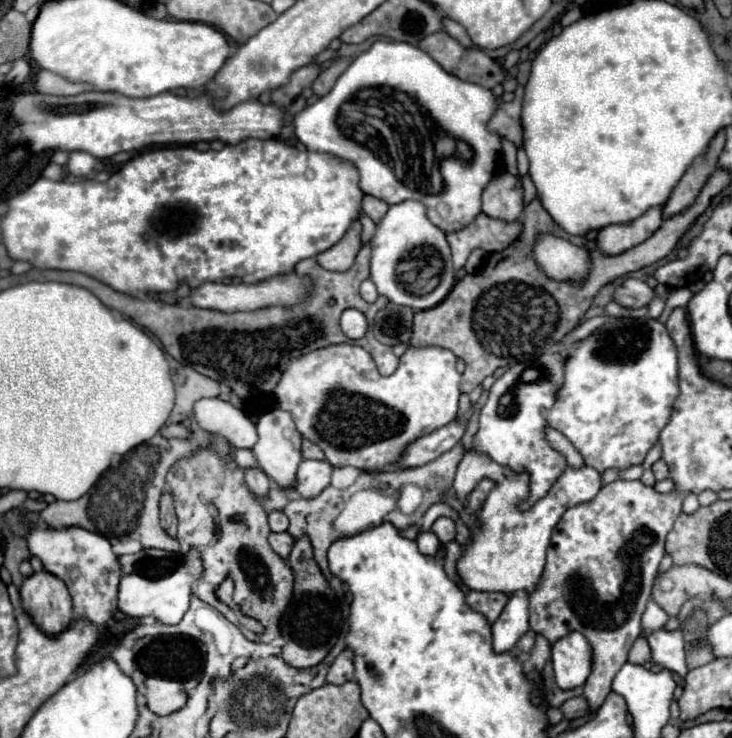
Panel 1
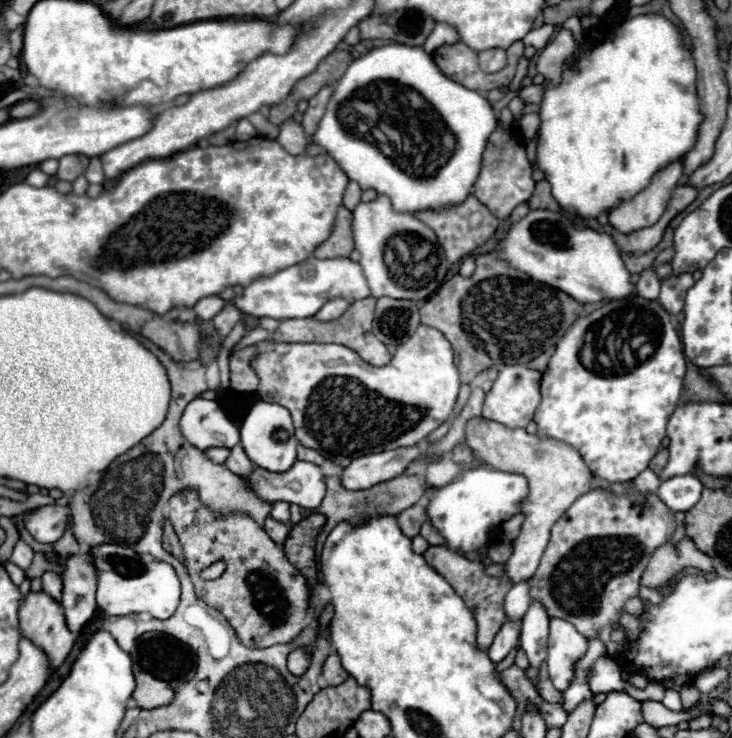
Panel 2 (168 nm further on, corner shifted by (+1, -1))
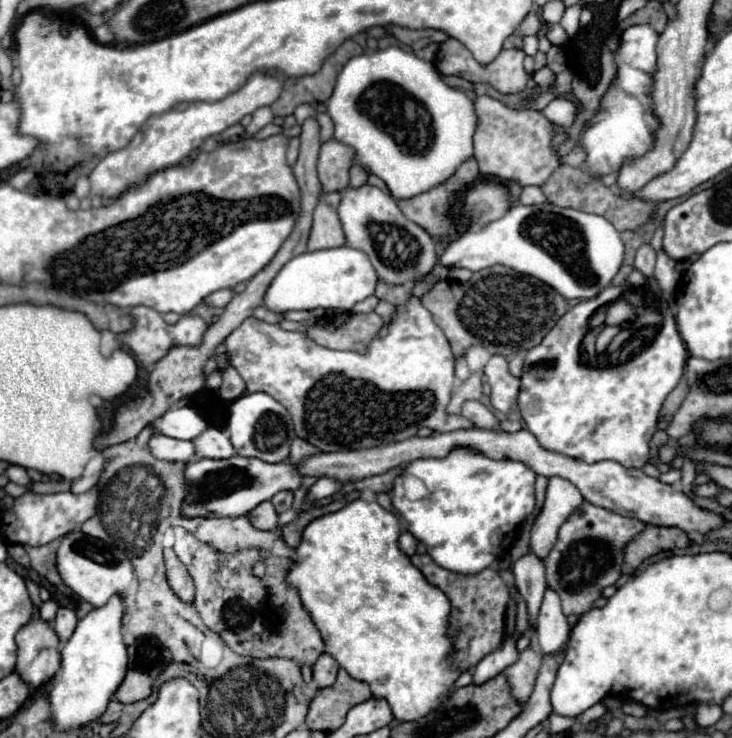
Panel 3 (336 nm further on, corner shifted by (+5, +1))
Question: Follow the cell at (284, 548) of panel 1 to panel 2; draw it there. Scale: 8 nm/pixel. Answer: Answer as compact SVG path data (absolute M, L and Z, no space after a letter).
M267 516L267 520L265 520L265 532L271 536L271 540L283 542L287 538L289 530L291 530L289 524L279 524L277 520L271 520L271 516Z

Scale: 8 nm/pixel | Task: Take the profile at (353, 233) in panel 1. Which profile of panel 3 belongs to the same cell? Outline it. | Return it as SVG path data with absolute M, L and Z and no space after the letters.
M323 194L313 212L313 228L309 236L307 250L321 248L339 248L345 244L345 234L337 216L337 208L341 202L341 194Z

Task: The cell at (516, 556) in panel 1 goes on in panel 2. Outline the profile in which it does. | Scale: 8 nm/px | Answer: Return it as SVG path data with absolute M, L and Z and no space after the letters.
M483 416L471 418L465 428L465 440L473 448L475 456L503 472L519 472L529 480L529 496L521 504L521 512L527 516L519 538L513 542L513 554L505 562L505 574L513 584L529 580L547 548L551 526L567 512L567 508L585 492L591 490L591 470L585 466L581 454L557 440L543 440L527 434L523 428L507 428L499 422Z

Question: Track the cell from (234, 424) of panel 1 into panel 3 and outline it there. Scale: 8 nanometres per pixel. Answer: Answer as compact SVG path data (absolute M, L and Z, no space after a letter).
M193 406L169 408L161 418L157 418L157 430L179 440L195 440L207 428L207 420Z

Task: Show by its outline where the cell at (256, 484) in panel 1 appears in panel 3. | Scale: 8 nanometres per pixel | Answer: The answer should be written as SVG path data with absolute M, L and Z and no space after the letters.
M219 428L205 430L199 438L193 440L197 446L197 456L201 458L231 458L235 456L235 448L229 444L229 436Z

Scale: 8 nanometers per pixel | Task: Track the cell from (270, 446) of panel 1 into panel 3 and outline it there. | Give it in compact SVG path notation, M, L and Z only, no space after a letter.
M259 392L259 394L245 394L245 396L237 398L231 404L227 428L231 434L231 442L239 456L259 458L265 462L283 462L289 458L289 446L295 438L295 432L291 426L291 416L269 394Z

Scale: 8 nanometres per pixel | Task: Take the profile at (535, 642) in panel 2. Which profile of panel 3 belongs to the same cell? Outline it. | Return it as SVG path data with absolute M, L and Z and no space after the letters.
M525 554L513 564L515 584L519 588L519 596L527 604L527 622L535 630L535 622L539 616L539 606L543 602L545 586L545 566L543 560L535 558L533 554Z

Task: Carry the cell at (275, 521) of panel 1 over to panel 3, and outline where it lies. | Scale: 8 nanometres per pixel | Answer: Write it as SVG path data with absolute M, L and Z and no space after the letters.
M279 492L279 494L275 494L275 496L271 498L271 502L273 502L273 506L275 506L277 514L281 514L281 512L285 512L285 510L289 510L289 508L291 508L293 492Z

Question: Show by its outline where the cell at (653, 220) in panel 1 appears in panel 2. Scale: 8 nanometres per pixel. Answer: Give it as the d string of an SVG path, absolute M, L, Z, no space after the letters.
M675 160L655 172L651 184L637 192L631 200L621 200L609 212L609 222L621 232L633 232L651 226L663 214L667 200L683 178L683 160Z

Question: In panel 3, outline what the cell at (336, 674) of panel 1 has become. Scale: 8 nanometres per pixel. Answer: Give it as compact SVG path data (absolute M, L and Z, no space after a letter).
M321 654L319 660L313 664L313 678L319 684L319 688L333 686L335 678L337 678L337 670L339 670L337 660L329 654Z

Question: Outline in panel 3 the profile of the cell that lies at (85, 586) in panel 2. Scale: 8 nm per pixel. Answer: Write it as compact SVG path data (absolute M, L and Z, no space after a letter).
M57 610L57 618L53 622L53 628L57 632L57 636L61 638L61 642L67 642L71 638L71 634L75 632L75 626L77 626L79 618L75 614L75 610Z

